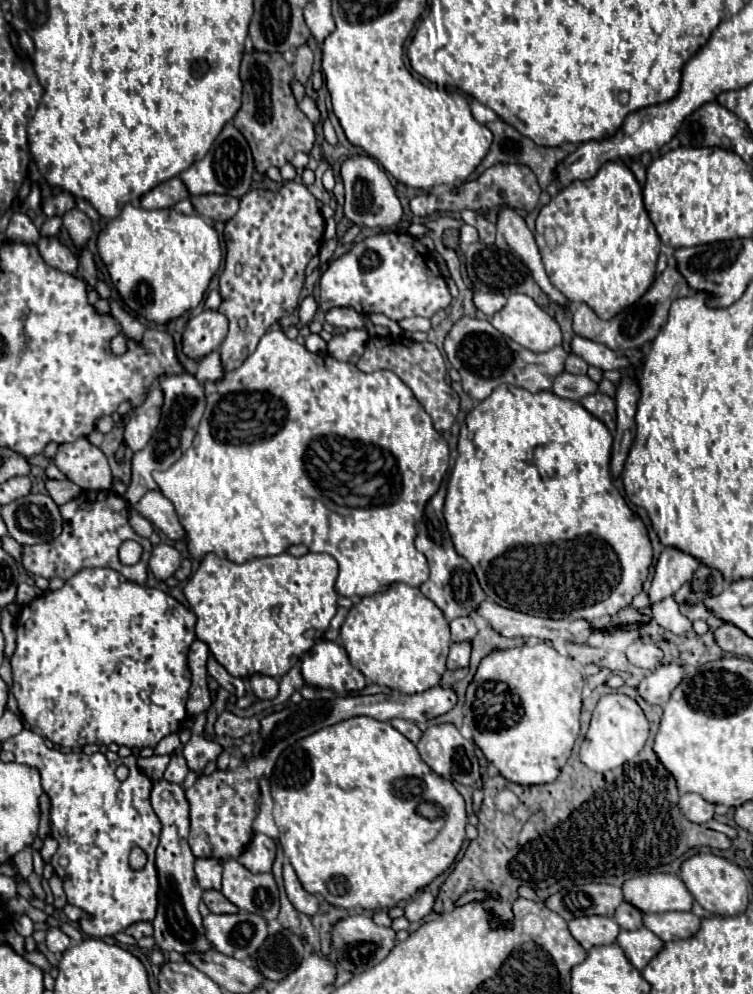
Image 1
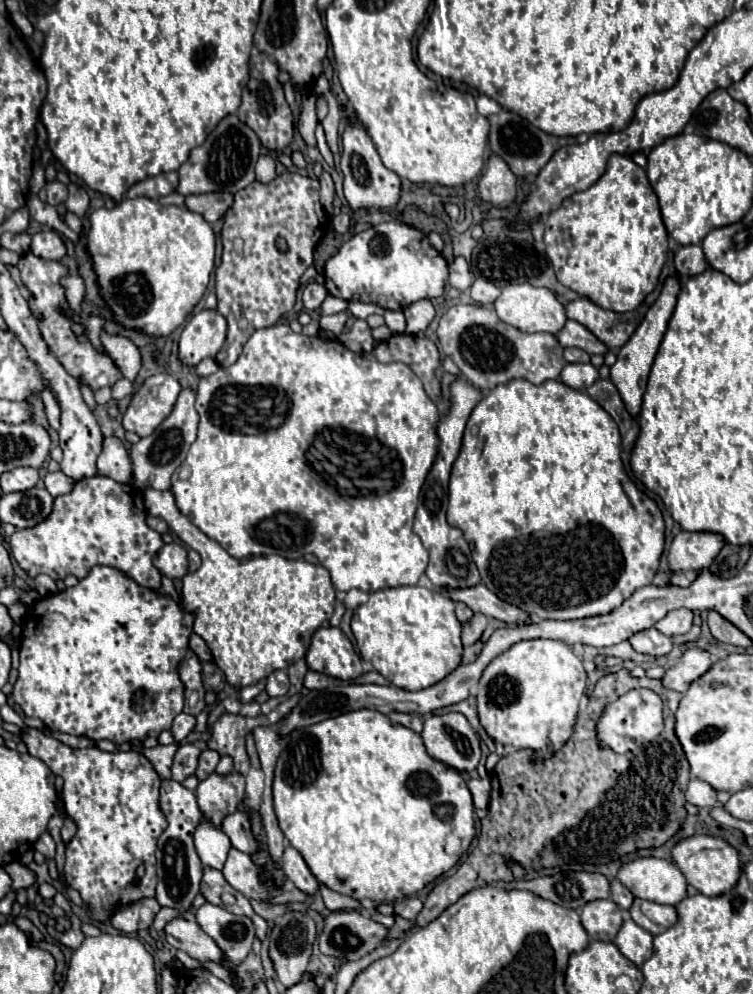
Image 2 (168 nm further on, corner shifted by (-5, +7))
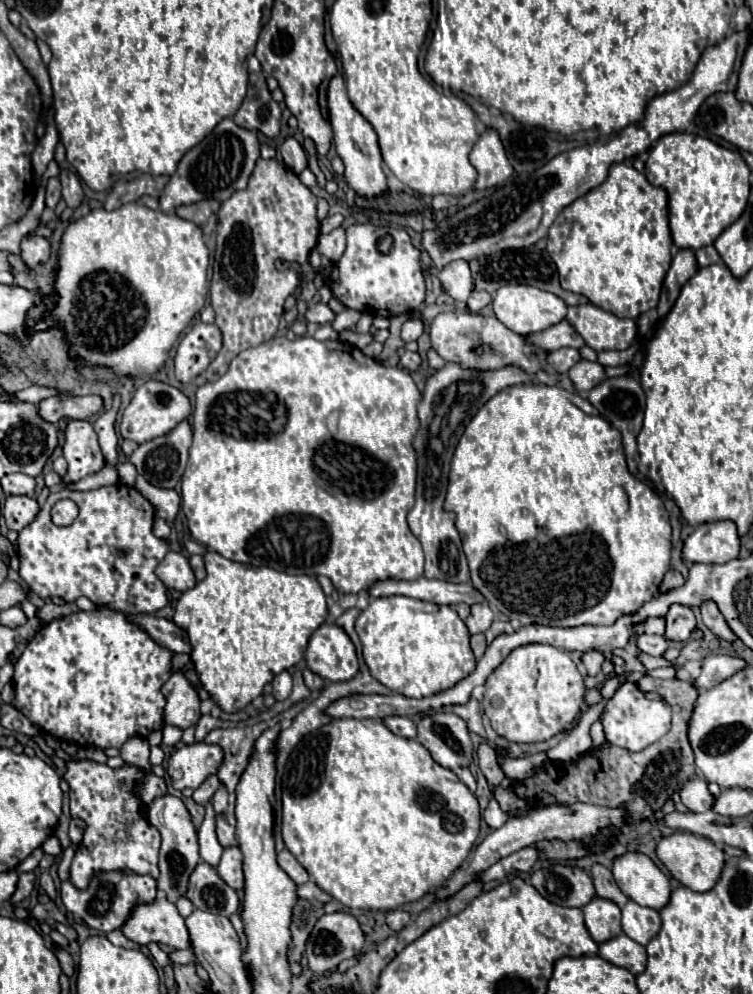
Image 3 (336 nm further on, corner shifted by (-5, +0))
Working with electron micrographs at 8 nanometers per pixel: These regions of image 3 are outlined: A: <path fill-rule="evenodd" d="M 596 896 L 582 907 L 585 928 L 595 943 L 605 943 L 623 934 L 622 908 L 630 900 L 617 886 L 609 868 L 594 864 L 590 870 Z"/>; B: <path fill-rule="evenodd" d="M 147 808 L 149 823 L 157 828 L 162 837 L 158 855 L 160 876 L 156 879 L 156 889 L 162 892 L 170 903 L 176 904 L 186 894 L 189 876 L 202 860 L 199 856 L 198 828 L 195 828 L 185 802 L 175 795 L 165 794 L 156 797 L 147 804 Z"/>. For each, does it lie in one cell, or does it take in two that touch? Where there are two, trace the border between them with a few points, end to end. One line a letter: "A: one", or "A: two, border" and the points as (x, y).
A: two, border (595, 896), (612, 900), (621, 908)
B: one

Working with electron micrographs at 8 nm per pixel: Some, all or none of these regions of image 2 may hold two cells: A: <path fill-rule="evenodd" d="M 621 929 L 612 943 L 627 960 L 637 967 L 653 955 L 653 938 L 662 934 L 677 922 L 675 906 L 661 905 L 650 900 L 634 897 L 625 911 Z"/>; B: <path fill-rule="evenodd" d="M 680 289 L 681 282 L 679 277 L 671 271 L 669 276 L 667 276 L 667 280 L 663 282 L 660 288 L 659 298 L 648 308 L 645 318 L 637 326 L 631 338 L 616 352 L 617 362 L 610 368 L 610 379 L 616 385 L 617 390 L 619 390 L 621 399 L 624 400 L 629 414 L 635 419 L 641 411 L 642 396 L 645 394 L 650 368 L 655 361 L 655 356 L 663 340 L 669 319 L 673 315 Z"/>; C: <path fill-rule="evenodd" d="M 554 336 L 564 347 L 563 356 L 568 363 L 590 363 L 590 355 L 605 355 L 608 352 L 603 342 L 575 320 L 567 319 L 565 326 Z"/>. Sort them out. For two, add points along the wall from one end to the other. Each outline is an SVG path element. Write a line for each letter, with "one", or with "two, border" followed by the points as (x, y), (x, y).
A: two, border (626, 916), (640, 926), (653, 937)
B: one
C: two, border (564, 347), (580, 347), (590, 354)

